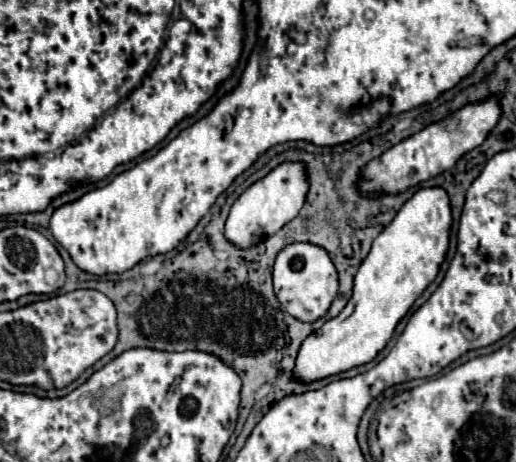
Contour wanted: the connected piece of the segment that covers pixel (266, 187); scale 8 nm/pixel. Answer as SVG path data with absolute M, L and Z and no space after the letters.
M283 161L263 179L253 183L247 191L243 191L241 197L233 203L225 223L225 237L241 249L251 247L265 237L271 237L285 223L295 219L295 215L305 203L307 191L309 191L307 167L303 167L303 161Z

